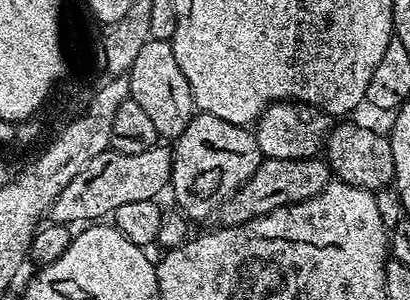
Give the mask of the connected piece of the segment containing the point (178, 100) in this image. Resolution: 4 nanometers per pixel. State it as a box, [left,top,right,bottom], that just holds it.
[126,39,194,141]

